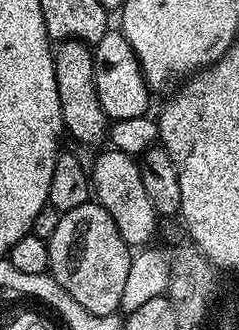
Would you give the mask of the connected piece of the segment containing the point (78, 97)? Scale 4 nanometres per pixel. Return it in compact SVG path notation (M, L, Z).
M60 42L54 47L55 75L57 76L57 96L61 100L63 129L72 134L83 146L106 143L109 138L109 119L97 100L95 83L95 56L92 47L86 42Z

